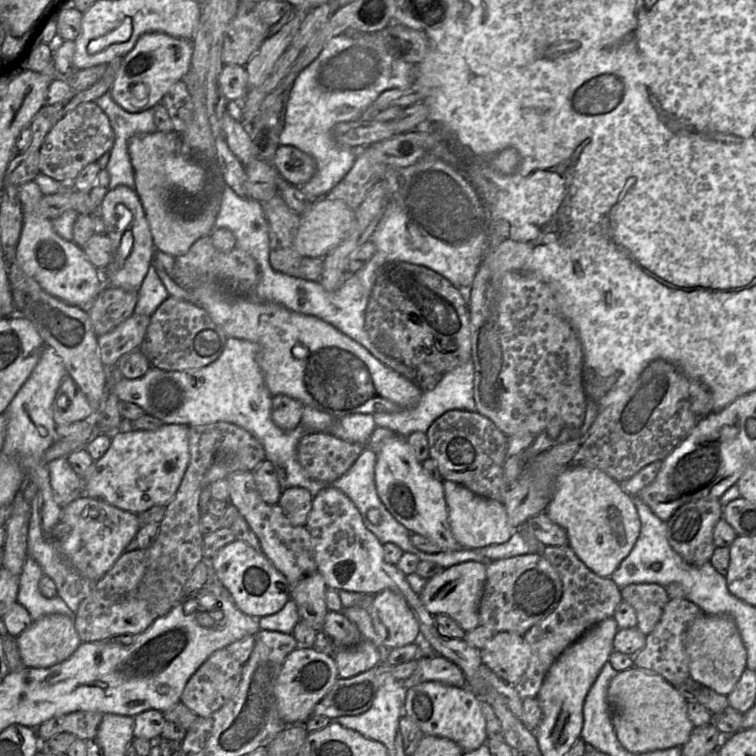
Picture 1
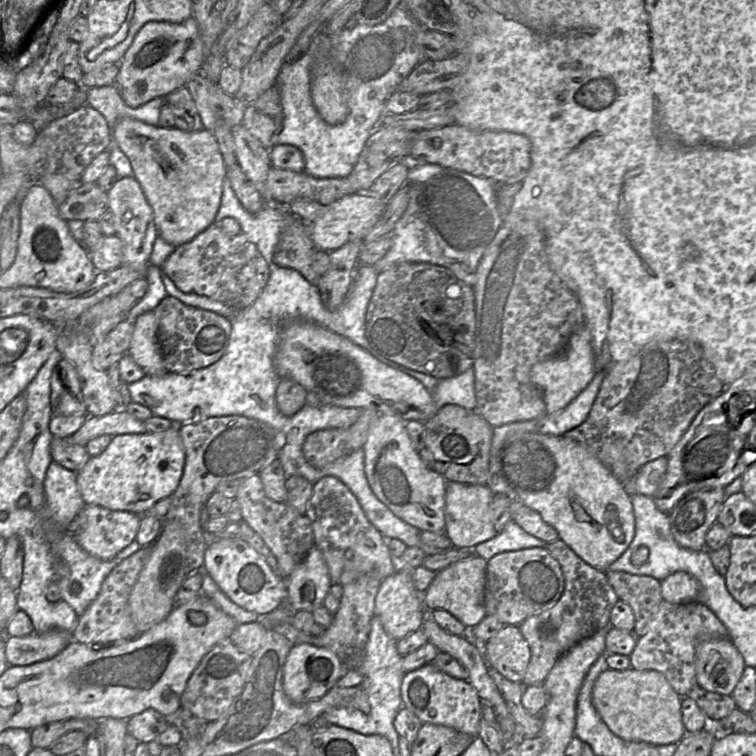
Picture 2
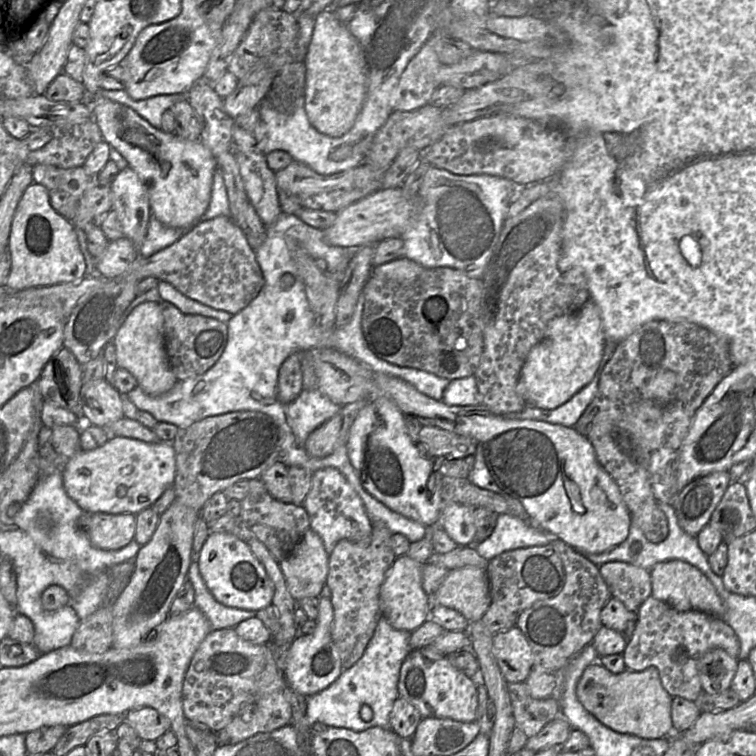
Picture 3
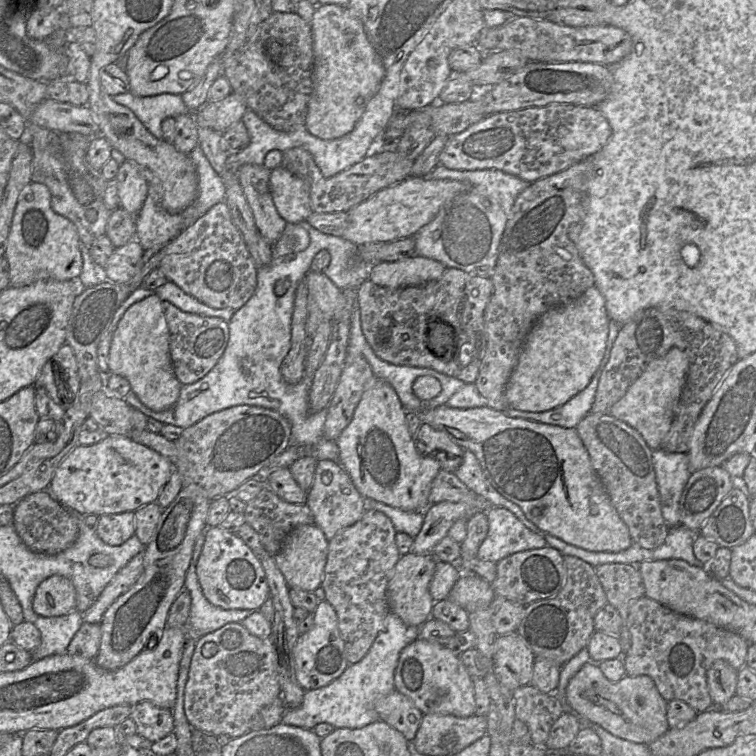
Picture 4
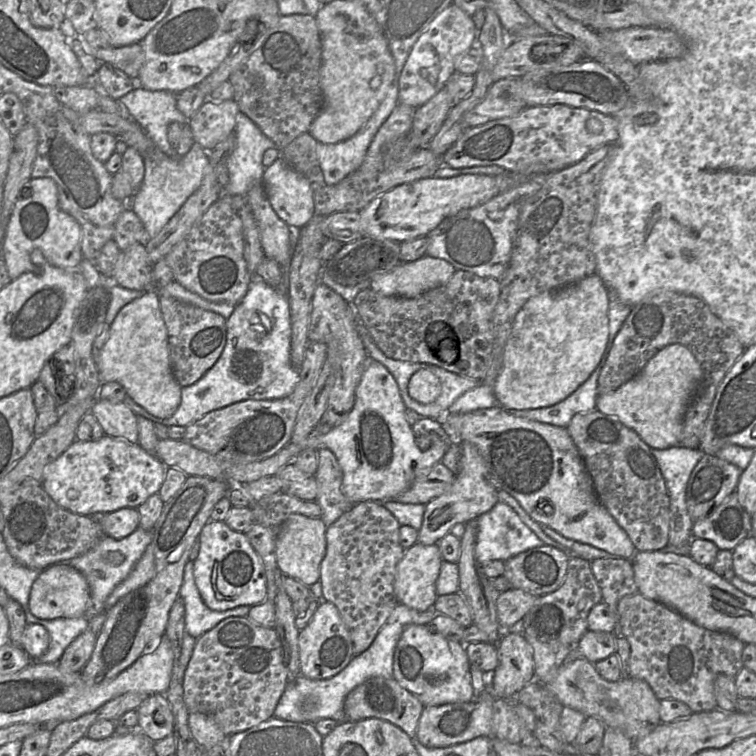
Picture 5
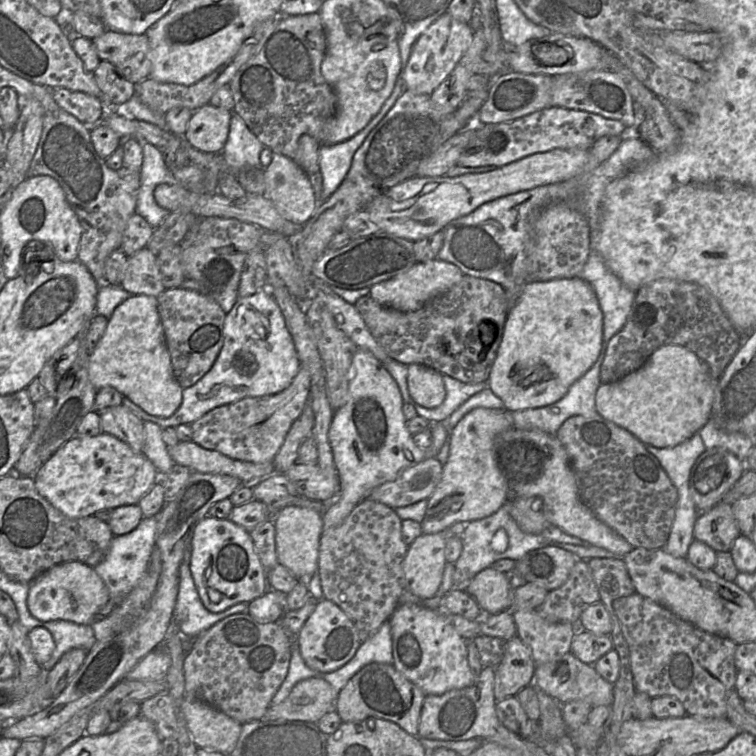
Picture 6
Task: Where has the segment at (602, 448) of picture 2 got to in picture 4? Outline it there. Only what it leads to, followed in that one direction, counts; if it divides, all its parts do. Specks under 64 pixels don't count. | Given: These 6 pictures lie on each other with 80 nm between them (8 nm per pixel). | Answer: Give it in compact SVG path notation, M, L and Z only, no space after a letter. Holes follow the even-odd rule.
M650 307L639 311L623 324L602 370L590 414L609 414L611 407L625 395L647 366L672 348L685 352L689 369L675 417L660 449L687 453L693 427L700 413L727 372L739 360L736 343L731 336L693 313Z

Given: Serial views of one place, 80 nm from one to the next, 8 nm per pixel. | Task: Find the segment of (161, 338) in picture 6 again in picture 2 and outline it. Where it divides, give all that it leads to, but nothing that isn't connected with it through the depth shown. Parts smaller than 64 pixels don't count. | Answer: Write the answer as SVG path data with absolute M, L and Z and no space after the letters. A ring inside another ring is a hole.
M154 311L138 316L134 322L132 340L127 352L148 376L163 376L169 373L160 352L157 329L158 321Z

